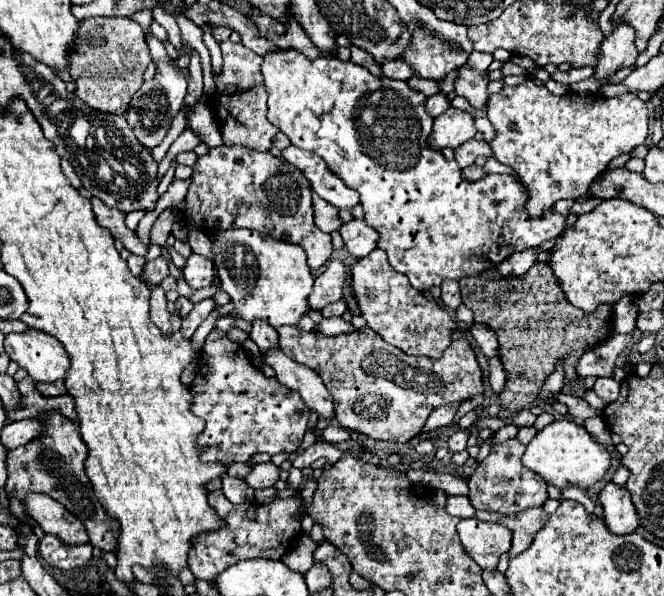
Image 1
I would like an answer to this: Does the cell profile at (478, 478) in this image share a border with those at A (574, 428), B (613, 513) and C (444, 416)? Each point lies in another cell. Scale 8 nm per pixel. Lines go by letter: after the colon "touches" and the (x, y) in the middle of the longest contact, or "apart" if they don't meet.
A: touches (529, 468)
B: apart
C: apart

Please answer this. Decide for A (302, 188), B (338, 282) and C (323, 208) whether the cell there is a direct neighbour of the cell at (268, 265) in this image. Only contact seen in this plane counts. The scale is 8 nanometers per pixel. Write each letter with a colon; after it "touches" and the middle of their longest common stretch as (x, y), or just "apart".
A: touches (273, 237)
B: touches (309, 294)
C: apart

